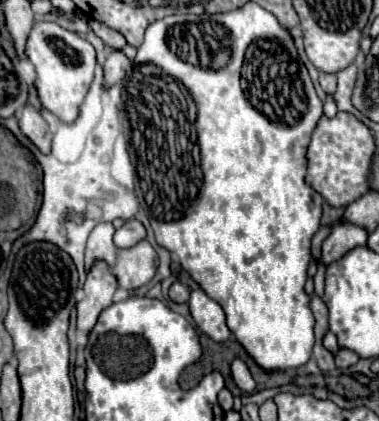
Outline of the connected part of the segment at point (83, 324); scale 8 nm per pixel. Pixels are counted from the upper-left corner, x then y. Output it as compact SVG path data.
M96 260L84 282L86 296L84 296L84 300L80 300L76 304L80 330L92 330L100 312L114 302L112 296L114 296L116 288L118 288L118 282L116 282L116 276L112 274L110 266L104 260Z

